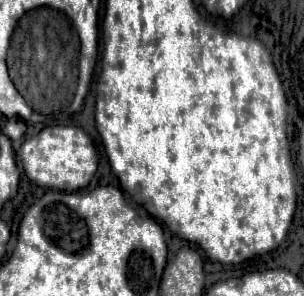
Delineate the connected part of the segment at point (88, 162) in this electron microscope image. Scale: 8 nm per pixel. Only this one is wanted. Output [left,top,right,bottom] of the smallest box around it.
[20,127,98,191]

